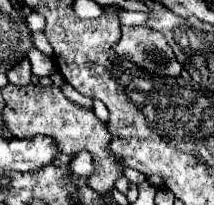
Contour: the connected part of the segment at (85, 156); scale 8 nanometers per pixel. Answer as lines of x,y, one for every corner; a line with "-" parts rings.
78,153
74,159
72,159
72,163
70,163
70,167
72,167
72,177
74,179
78,179
81,176
89,176
94,171
94,165
92,165
92,157
90,157
90,153

